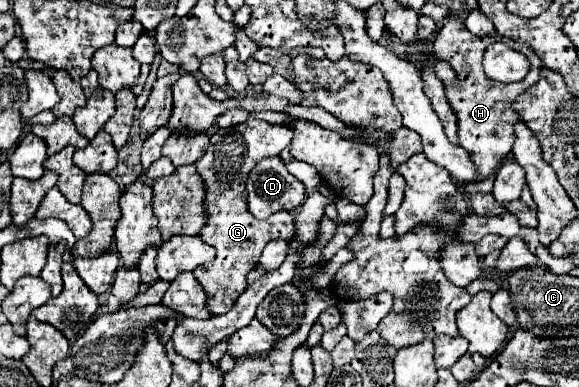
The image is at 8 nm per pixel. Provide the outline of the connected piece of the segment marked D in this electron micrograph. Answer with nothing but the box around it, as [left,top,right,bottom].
[247,157,305,219]

